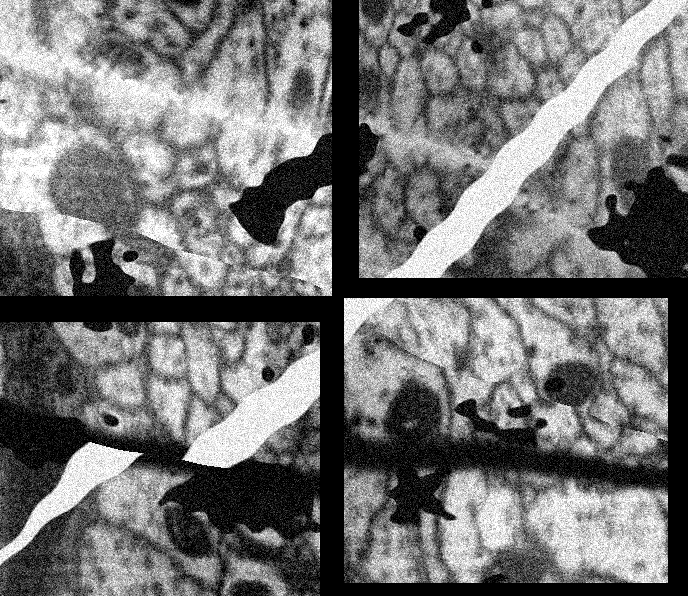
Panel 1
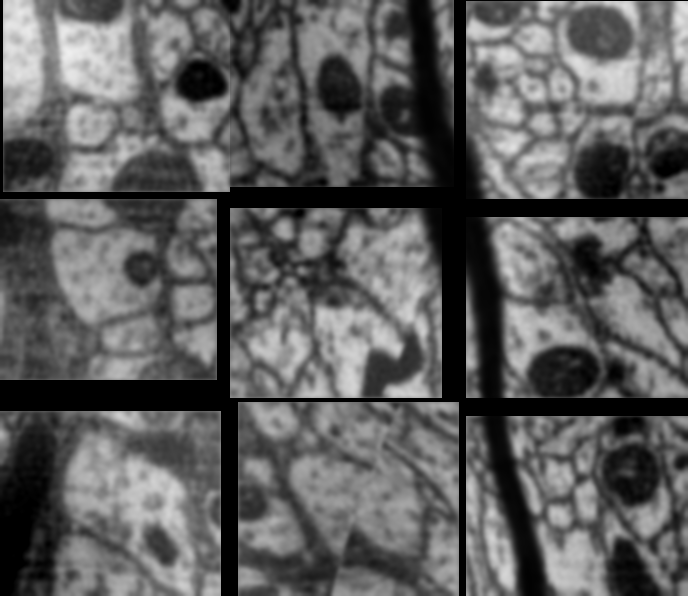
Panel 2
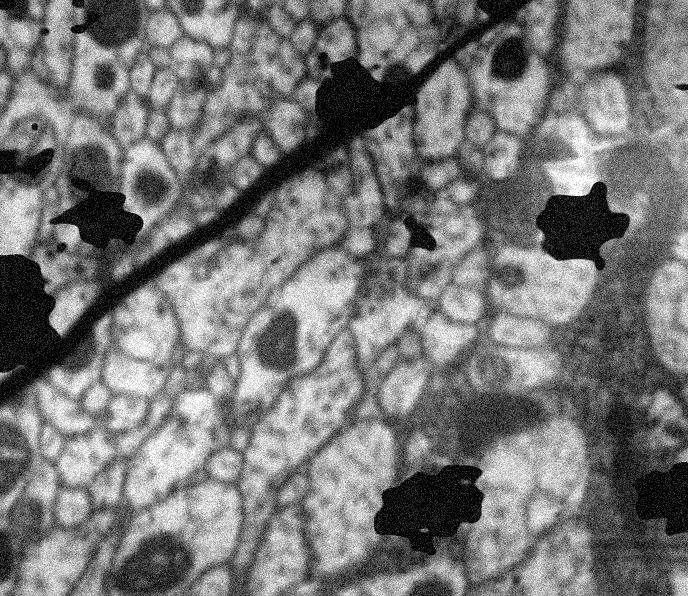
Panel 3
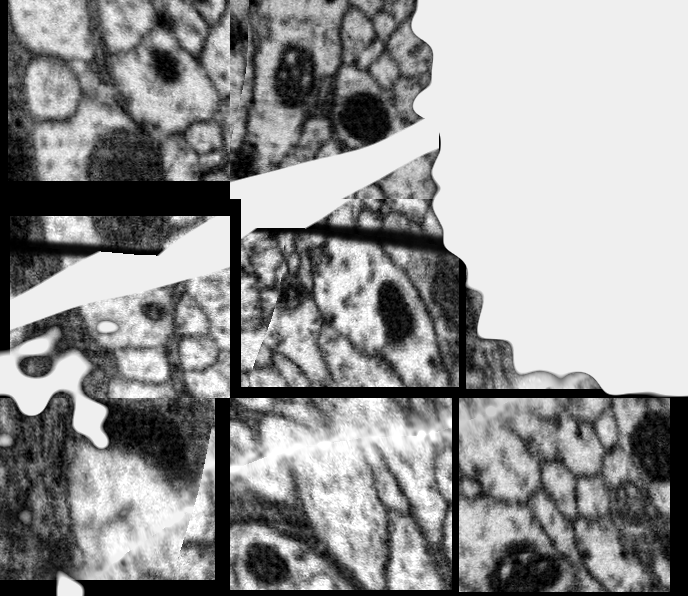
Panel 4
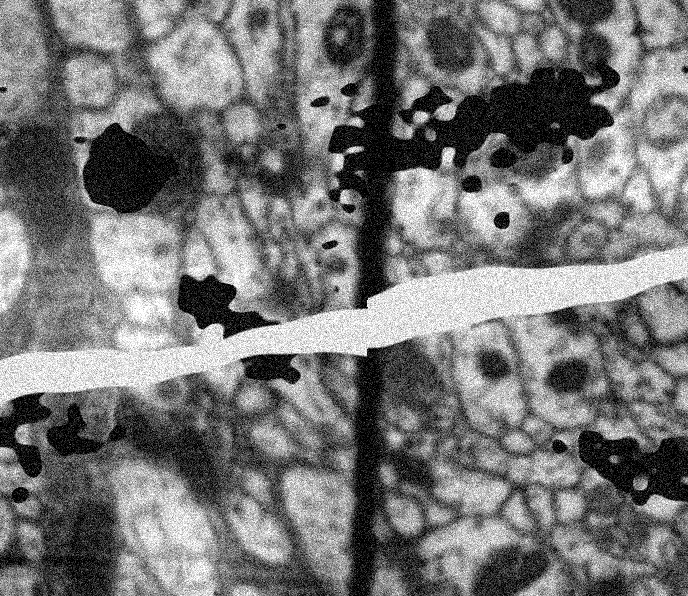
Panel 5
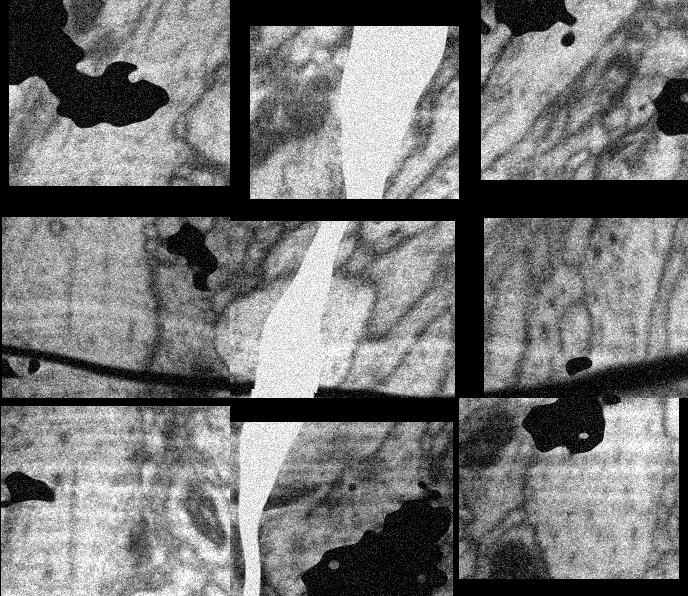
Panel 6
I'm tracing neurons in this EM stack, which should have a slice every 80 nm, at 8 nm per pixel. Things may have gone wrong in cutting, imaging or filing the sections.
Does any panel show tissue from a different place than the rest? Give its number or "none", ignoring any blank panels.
6

